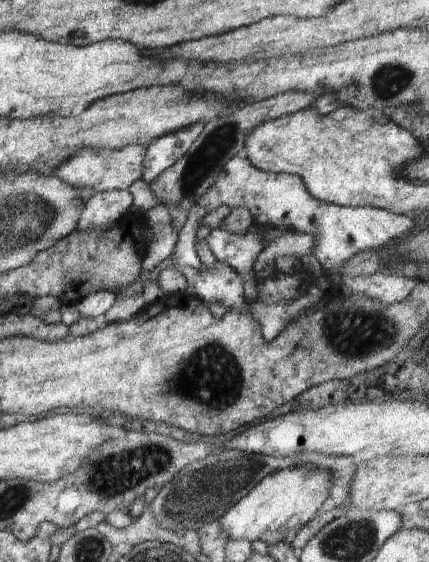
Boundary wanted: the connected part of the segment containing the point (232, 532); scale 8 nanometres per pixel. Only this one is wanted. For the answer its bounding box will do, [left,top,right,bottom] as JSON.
[221,464,331,545]

